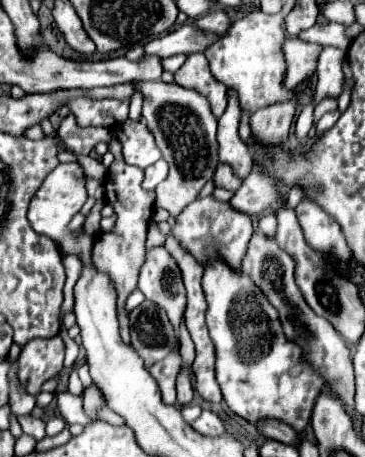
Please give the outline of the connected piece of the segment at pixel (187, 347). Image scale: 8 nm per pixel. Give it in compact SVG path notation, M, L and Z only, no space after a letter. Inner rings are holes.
M185 325L179 327L180 355L185 366L191 368L195 359L195 345Z

